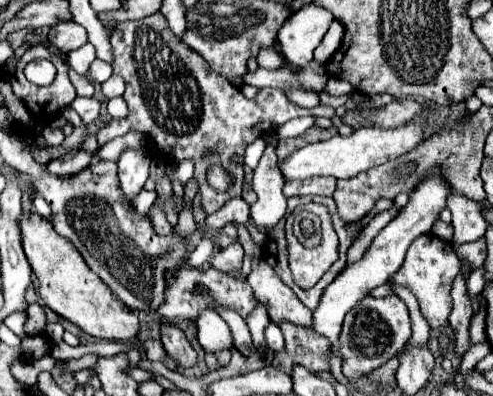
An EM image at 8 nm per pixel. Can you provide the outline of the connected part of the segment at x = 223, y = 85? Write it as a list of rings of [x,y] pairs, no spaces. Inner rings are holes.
[[[163,15],[119,23],[111,35],[111,51],[113,73],[121,75],[127,83],[123,99],[127,101],[129,115],[101,129],[99,145],[105,145],[107,141],[129,131],[139,131],[153,143],[157,157],[173,163],[191,159],[195,165],[193,179],[197,181],[205,213],[215,213],[227,201],[241,197],[245,179],[243,155],[249,143],[293,117],[321,115],[331,119],[335,115],[335,109],[329,105],[319,105],[313,109],[299,107],[289,101],[281,89],[263,87],[255,99],[245,99],[235,85],[211,71],[199,53],[187,49],[187,45],[183,45],[183,41],[171,33]],[[233,157],[239,157],[239,161],[233,163]],[[217,163],[235,175],[235,185],[225,195],[211,191],[205,181],[207,167]]]

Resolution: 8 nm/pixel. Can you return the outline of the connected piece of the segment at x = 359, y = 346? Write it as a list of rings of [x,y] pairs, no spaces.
[[[399,297],[385,299],[363,299],[355,309],[345,315],[343,329],[339,335],[339,351],[343,355],[345,375],[355,377],[355,373],[369,373],[389,361],[411,337],[411,321],[407,305]]]

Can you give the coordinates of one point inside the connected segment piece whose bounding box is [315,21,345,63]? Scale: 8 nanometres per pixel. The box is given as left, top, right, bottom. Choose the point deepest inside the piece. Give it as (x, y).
(334, 36)

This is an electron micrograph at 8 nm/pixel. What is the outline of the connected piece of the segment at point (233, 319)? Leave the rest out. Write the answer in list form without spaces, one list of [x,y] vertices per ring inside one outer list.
[[[221,305],[215,307],[215,311],[217,311],[219,317],[229,325],[231,335],[233,335],[233,345],[235,345],[245,357],[251,356],[256,351],[256,348],[253,347],[253,343],[251,343],[251,337],[249,337],[249,329],[247,329],[245,319],[243,319],[239,313],[235,313],[235,311],[227,309],[227,307],[221,307]]]

